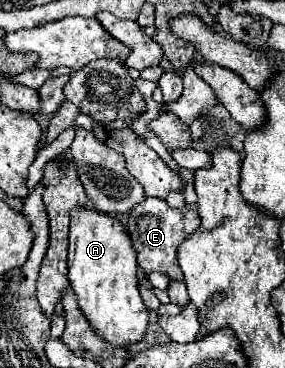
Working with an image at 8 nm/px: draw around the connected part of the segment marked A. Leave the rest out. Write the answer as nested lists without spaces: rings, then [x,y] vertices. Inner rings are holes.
[[[73,209],[71,211],[71,227],[69,227],[69,255],[67,255],[67,277],[73,293],[77,295],[77,305],[89,321],[91,329],[113,347],[129,347],[131,343],[139,343],[147,331],[147,309],[141,301],[137,289],[137,253],[129,241],[127,229],[121,225],[117,217],[107,217],[95,209]]]

